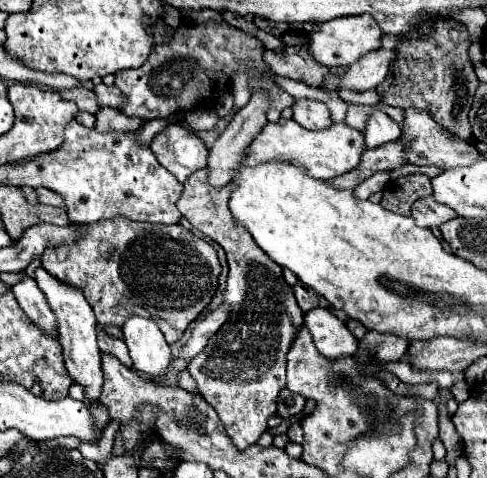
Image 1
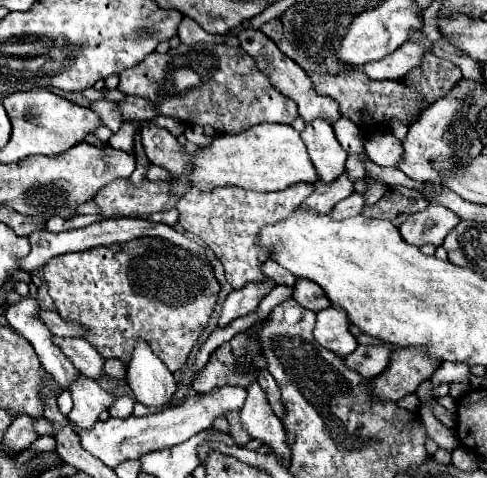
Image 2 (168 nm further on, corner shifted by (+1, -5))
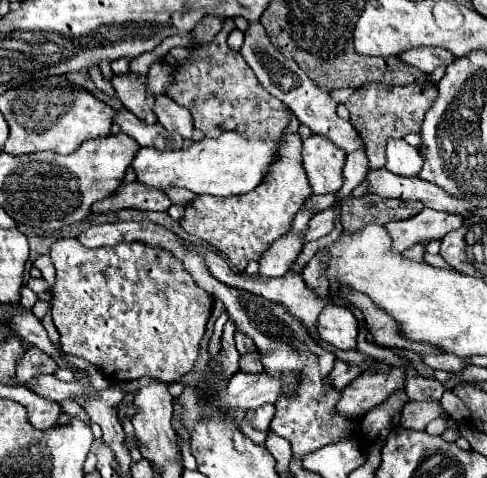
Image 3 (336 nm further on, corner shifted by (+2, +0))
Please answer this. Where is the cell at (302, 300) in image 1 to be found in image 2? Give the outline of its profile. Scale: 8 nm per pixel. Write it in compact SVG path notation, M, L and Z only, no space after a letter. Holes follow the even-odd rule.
M298 279L296 281L296 287L294 287L294 295L292 295L302 307L318 313L322 309L328 309L330 307L330 301L328 297L324 295L322 287L308 281L308 279Z

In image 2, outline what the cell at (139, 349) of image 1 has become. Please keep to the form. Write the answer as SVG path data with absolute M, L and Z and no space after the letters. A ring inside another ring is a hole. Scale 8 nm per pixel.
M136 339L126 379L136 399L144 405L162 407L176 391L172 371L164 367L164 361L154 355L154 351L148 347L148 343L144 343L144 339Z

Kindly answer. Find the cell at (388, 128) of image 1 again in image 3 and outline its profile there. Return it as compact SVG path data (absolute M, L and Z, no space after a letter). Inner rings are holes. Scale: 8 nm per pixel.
M389 140L387 142L387 170L399 176L415 178L423 168L423 158L417 148L409 146L405 140Z

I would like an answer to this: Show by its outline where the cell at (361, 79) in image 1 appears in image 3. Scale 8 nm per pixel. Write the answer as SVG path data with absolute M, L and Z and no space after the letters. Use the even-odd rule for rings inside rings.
M413 48L413 50L407 50L407 54L401 54L399 58L405 64L417 66L425 74L431 74L435 68L443 64L451 64L455 60L455 56L443 48Z

